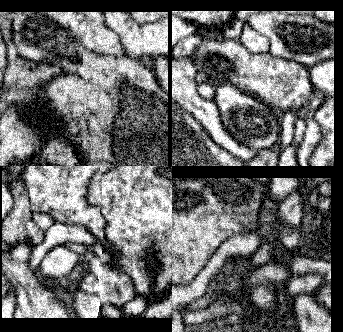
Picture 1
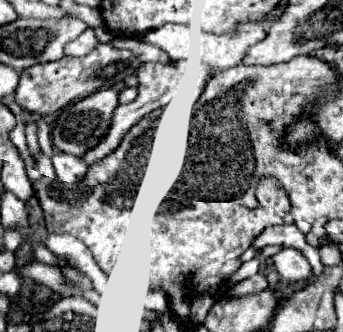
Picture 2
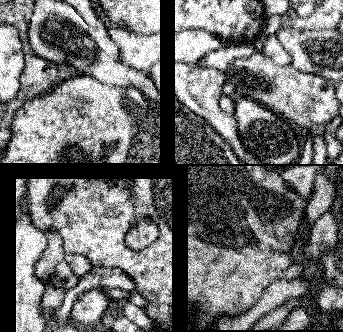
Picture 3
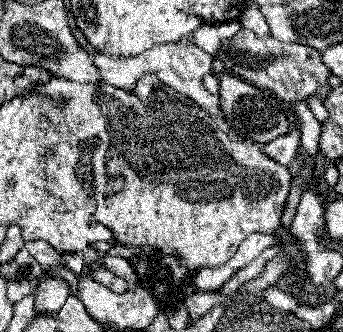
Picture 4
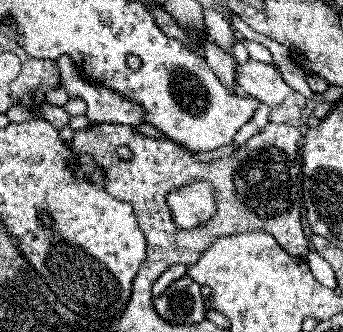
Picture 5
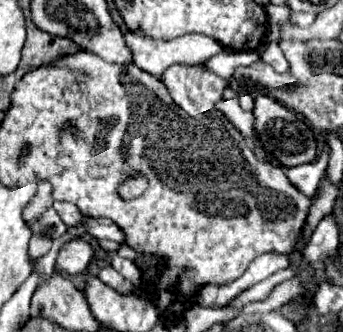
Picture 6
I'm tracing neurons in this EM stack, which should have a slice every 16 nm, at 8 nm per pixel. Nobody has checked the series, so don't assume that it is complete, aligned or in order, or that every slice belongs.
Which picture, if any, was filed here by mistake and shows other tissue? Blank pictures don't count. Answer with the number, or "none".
5

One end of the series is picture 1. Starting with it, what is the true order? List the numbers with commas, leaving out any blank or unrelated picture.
1, 2, 3, 6, 4

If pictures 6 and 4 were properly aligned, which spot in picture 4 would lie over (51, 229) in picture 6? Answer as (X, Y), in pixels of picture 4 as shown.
(27, 270)

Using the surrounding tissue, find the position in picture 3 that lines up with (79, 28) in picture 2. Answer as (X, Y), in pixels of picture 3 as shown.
(281, 37)

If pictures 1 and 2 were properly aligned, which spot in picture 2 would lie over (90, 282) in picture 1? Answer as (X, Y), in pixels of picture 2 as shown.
(255, 283)

